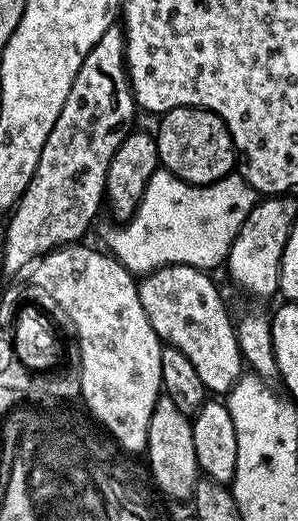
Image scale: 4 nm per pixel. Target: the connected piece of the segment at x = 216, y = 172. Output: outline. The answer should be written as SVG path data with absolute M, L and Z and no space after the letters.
M172 108L158 120L161 121L158 122L157 128L155 127L155 135L161 159L160 167L164 171L178 176L181 180L186 180L188 184L214 184L216 180L222 180L224 176L234 171L235 161L238 159L237 151L233 148L233 139L223 118L219 118L206 108Z

